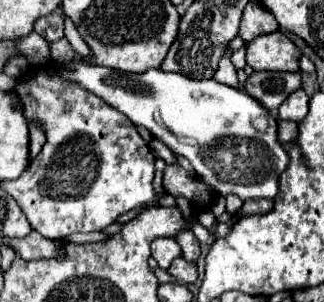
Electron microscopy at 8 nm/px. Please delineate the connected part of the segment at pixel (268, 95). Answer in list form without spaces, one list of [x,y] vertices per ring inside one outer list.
[[[253,72],[245,84],[247,94],[255,96],[269,112],[277,110],[299,88],[301,72]]]

